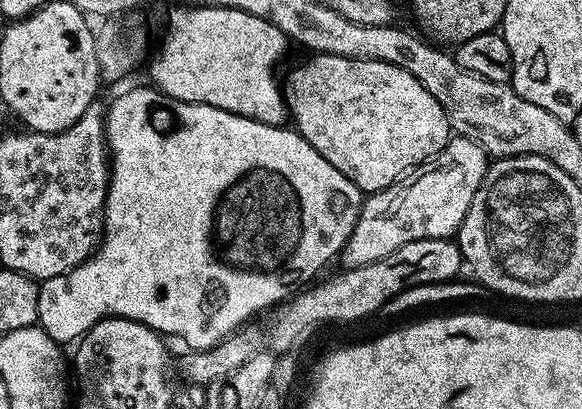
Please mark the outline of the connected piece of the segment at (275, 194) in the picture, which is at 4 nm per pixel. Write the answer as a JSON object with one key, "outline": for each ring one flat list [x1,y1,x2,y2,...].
{"outline":[[151,85,136,86,133,90,128,90,125,94,120,94,111,103,106,106,104,116,104,136,108,139,108,152,110,155,110,173,108,175,108,195,106,196,106,204,104,205,104,232,94,251,89,258,82,264,78,264,68,274,59,274,53,278,43,279,39,283,40,295,38,296,38,316,36,321,41,330,45,330,50,337,61,344,75,343,83,338,84,334,94,328,94,324,98,324,104,318,129,318,135,322,140,322,143,326,149,326,151,330,155,330,161,336,169,336,173,334,176,338,181,338,185,342,189,351,209,350,212,346,217,346,219,342,225,338,231,338,237,333,255,314,260,314,263,310,271,311,273,308,279,307,285,300,291,299,305,284,311,283,316,273,331,260,332,257,339,255,344,249,344,245,348,242,348,237,354,232,354,224,360,215,362,205,362,192,350,181,346,176,342,176,342,172,338,172,338,168,334,168,334,164,330,164,316,151,313,146,307,142,301,134,296,133,295,129,285,128,284,126,271,126,270,124,262,124,250,120,246,116,238,116,231,114,225,110,219,110,213,106,208,106,204,102,179,102,176,98,168,98,160,93,159,90]]}

